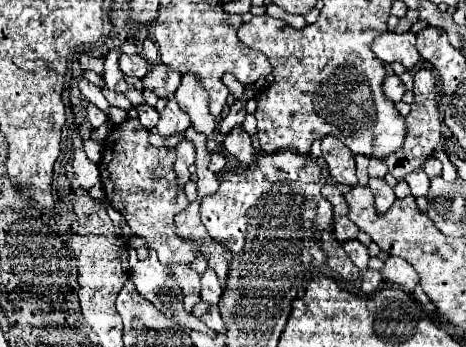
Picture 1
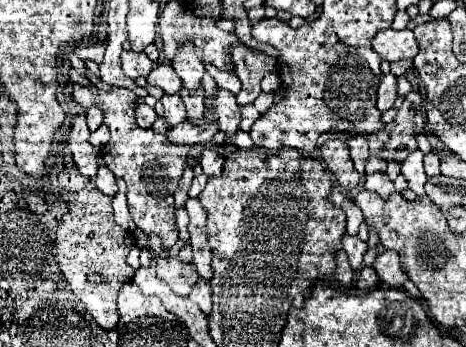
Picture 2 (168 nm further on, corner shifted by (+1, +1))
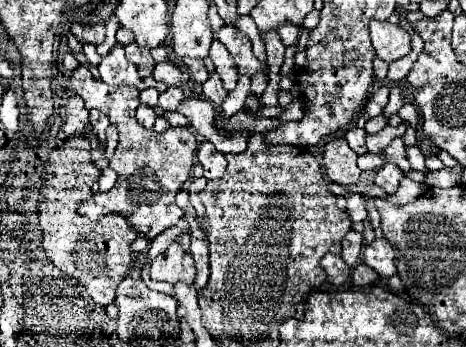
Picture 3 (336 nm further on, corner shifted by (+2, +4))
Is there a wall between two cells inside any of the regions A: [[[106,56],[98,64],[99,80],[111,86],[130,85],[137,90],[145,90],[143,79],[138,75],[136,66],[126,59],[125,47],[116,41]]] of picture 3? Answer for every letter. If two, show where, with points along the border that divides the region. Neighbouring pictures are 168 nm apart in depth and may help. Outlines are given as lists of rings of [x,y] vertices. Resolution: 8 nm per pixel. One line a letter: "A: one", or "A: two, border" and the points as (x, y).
A: one

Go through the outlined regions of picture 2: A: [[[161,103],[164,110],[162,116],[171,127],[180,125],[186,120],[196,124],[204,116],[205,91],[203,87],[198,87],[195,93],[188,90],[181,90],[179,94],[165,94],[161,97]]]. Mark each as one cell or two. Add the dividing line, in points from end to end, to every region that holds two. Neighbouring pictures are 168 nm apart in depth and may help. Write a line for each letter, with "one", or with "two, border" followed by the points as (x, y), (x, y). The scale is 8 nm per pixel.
A: two, border (179, 94), (184, 107), (188, 119)

